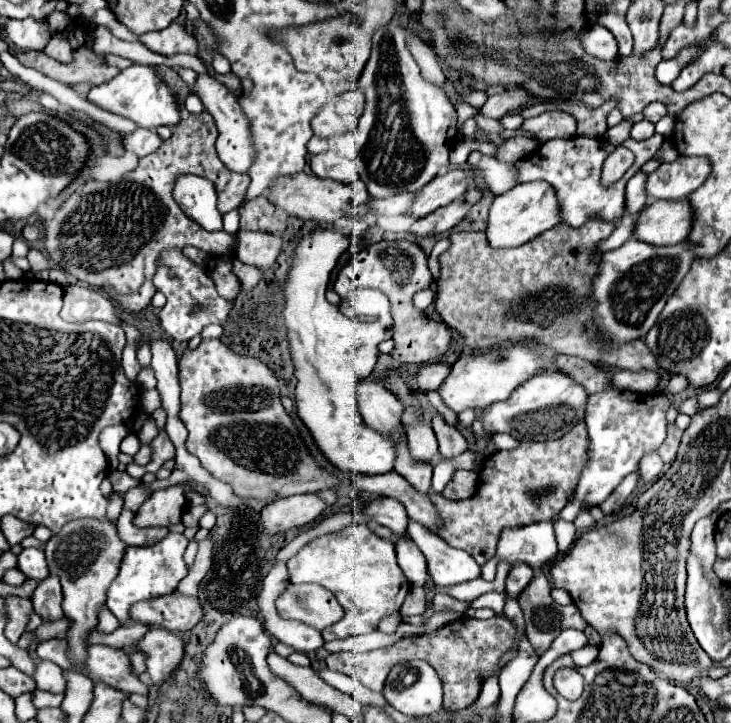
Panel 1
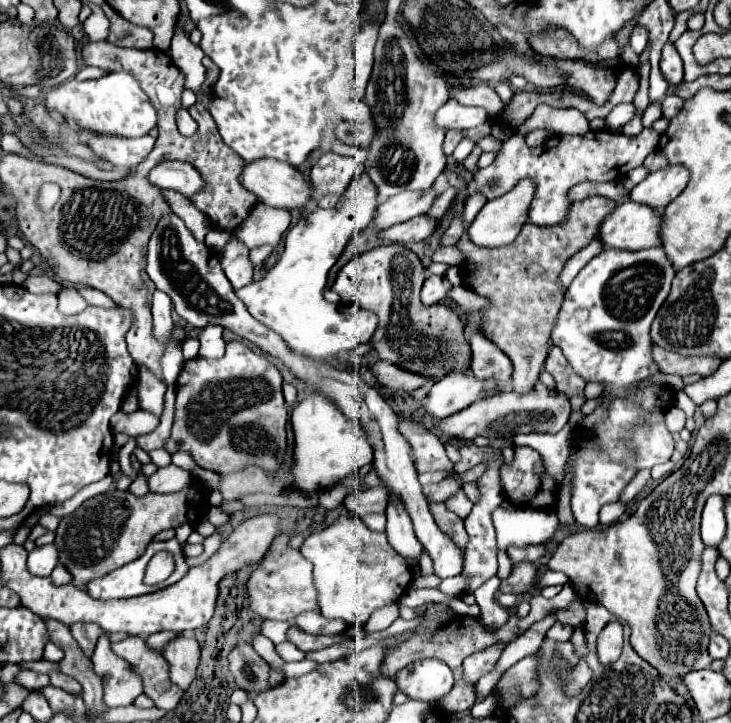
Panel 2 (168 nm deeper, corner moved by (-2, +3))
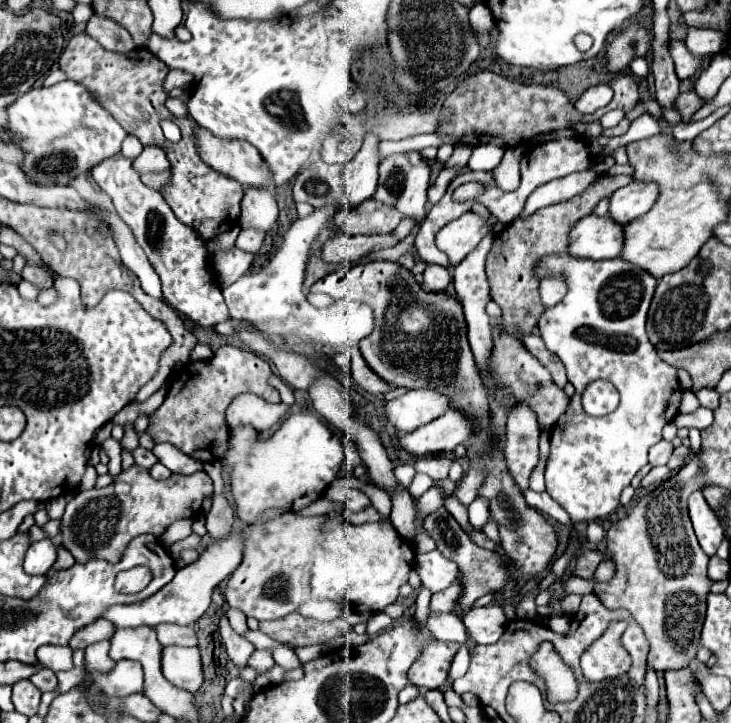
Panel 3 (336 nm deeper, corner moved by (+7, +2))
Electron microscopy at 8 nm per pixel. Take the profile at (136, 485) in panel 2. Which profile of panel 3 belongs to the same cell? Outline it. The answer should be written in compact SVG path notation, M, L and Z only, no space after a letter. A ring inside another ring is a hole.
M127 425L127 427L125 427L125 437L123 437L121 445L123 445L123 449L129 451L129 453L133 453L133 451L139 447L139 435L135 433L133 425Z

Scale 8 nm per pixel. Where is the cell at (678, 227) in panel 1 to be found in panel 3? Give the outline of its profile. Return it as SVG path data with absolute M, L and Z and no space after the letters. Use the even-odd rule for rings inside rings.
M587 215L575 223L569 233L569 253L585 259L613 259L619 257L625 241L625 225L609 219L609 215Z

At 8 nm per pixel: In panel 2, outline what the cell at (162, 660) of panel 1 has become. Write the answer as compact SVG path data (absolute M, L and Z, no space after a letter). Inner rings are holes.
M192 636L174 638L164 650L164 658L170 662L170 678L176 686L186 690L196 678L196 668L200 660L200 646Z

